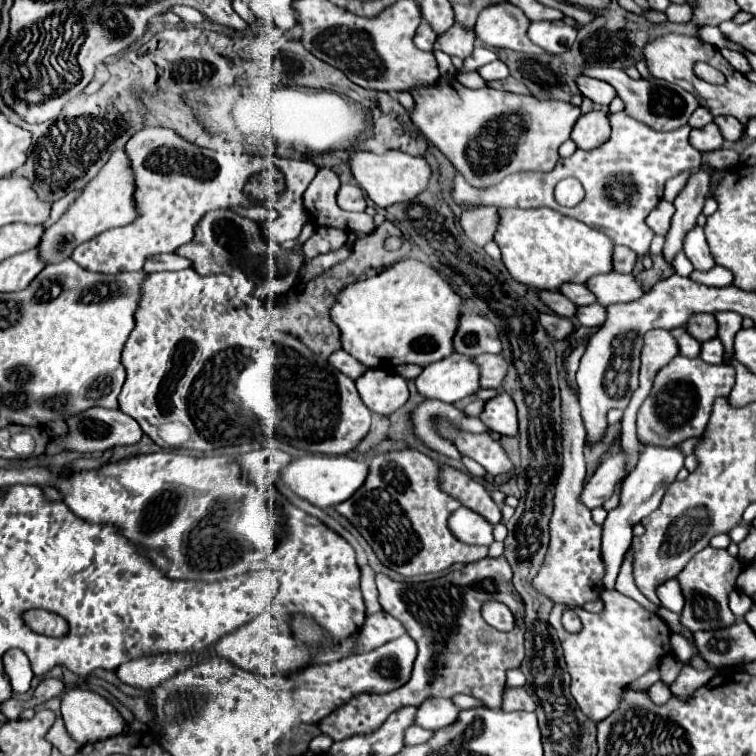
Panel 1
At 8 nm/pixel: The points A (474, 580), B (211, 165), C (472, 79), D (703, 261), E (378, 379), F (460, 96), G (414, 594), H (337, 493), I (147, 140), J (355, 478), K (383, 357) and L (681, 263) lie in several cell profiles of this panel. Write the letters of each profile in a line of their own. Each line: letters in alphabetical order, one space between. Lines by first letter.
A G
B I
C
D
E
F
H J
K
L

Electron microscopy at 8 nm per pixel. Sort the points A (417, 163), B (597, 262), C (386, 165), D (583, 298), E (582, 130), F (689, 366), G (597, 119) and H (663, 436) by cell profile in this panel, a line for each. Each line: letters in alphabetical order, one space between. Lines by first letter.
A C
B
D
E G
F H

